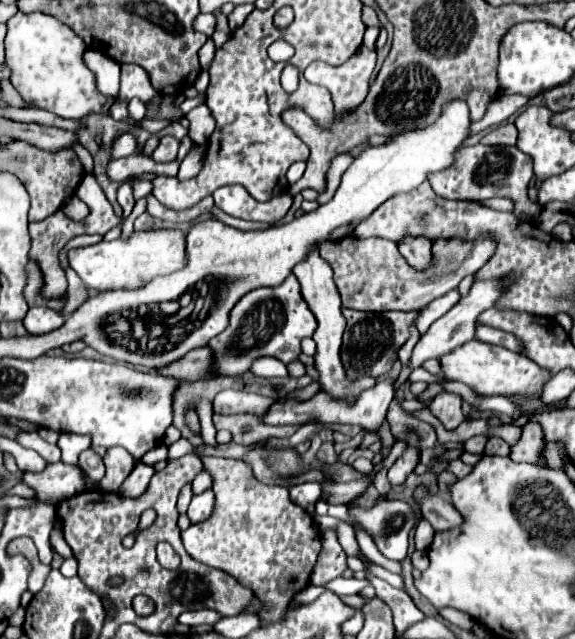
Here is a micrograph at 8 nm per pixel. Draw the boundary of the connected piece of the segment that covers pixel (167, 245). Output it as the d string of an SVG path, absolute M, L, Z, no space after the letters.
M178 229L162 231L138 231L128 241L100 241L90 247L68 251L70 267L80 275L82 283L92 291L108 291L120 287L140 287L156 275L172 273L184 267L186 261L186 241L184 233Z

